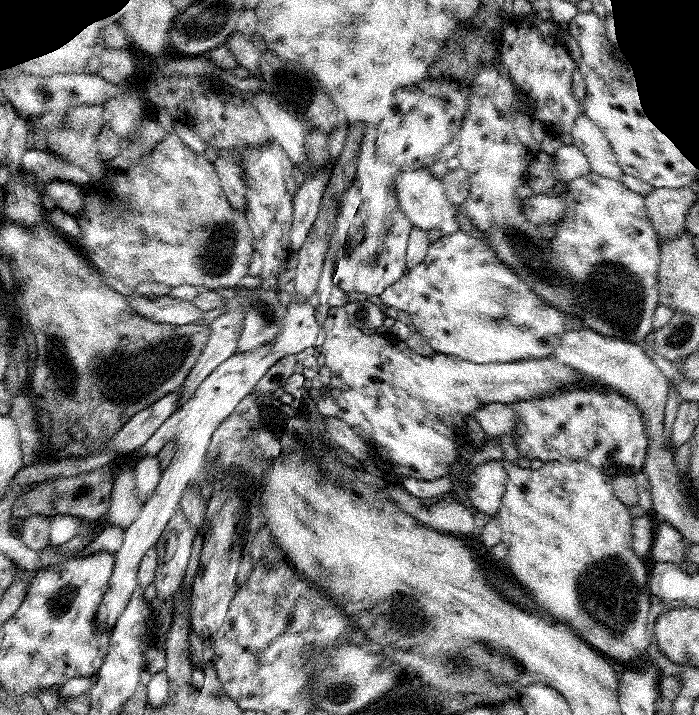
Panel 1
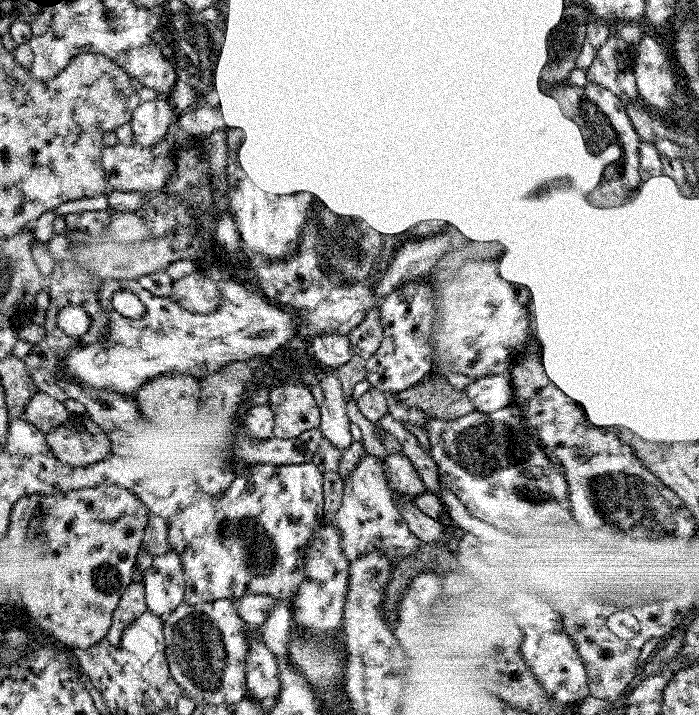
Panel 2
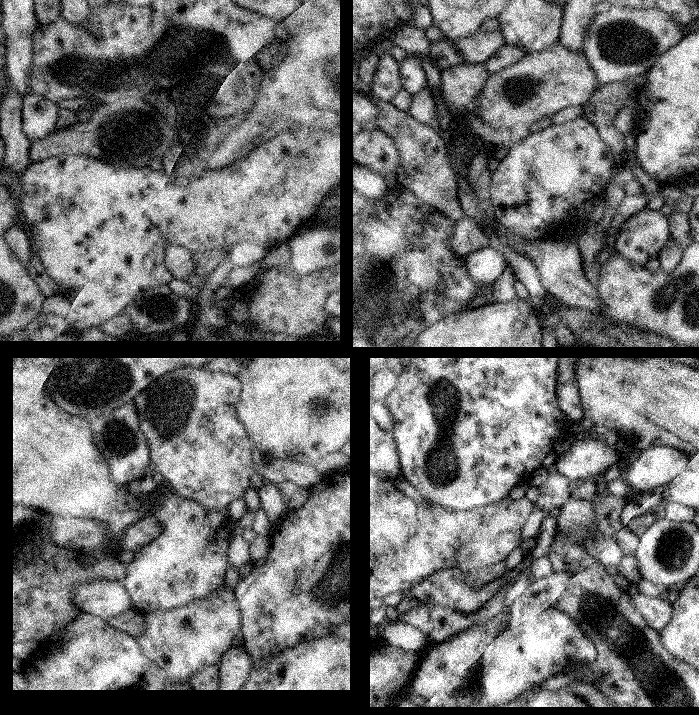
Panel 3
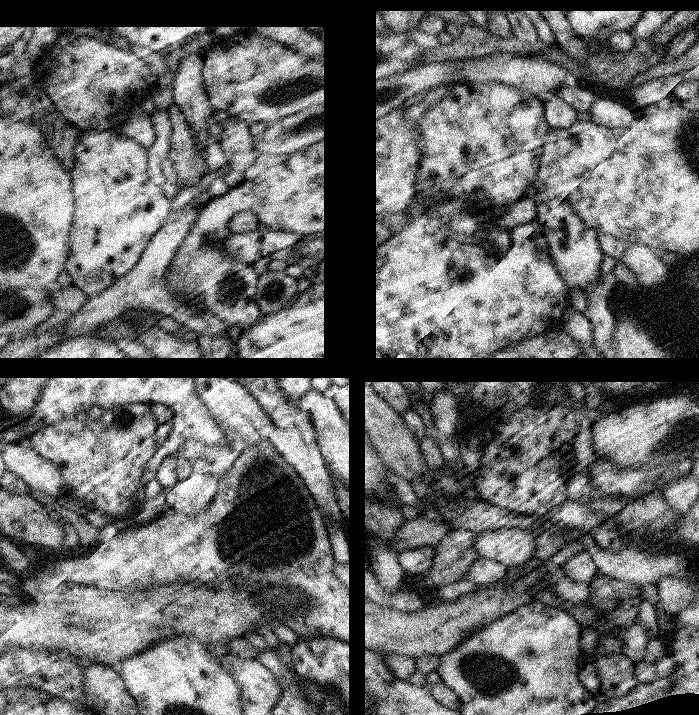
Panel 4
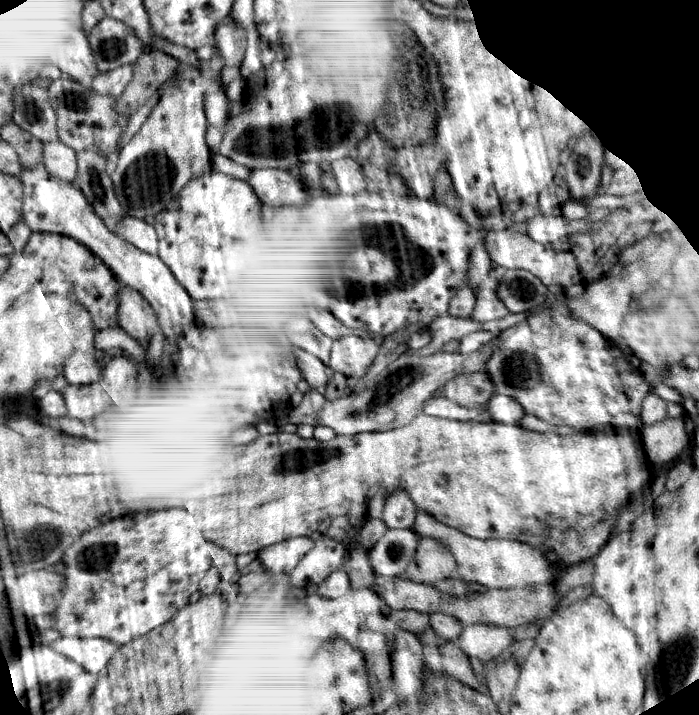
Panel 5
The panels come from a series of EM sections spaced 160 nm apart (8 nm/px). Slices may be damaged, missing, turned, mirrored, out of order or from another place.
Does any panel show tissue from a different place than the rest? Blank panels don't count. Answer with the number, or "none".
2

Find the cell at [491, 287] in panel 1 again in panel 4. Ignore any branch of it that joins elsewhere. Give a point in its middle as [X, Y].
[309, 189]

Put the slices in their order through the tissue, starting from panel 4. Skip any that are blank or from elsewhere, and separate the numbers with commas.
4, 1, 5, 3

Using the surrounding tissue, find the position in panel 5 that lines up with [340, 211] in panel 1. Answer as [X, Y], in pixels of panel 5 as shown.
[421, 246]

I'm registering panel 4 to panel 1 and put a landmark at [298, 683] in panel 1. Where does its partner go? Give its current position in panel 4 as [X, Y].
[675, 446]

